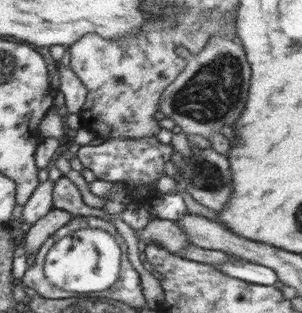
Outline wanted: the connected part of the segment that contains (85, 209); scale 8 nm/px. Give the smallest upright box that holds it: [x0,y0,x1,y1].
[51,176,106,218]

